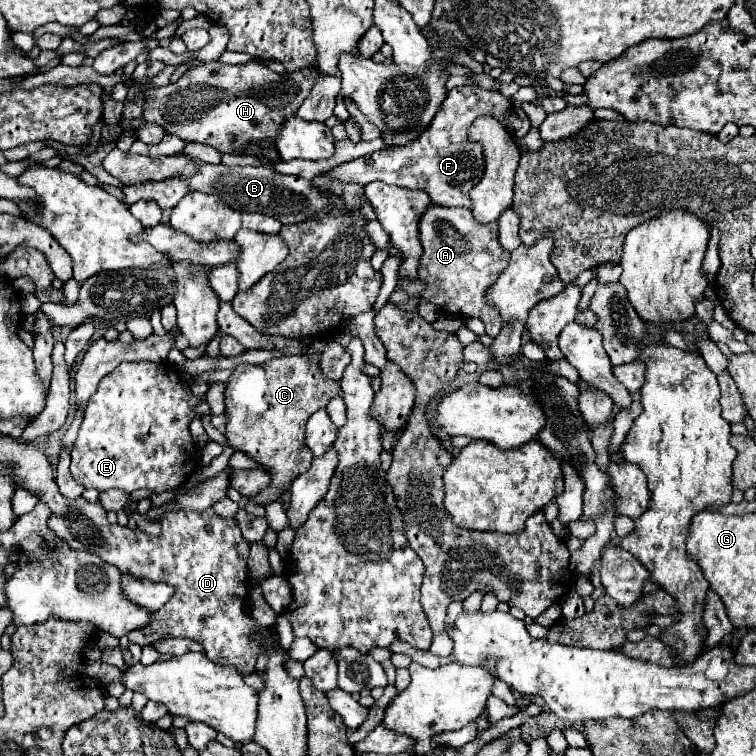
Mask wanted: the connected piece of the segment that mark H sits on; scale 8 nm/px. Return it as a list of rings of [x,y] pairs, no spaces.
[[[209,62],[209,64],[201,64],[197,68],[187,70],[183,78],[175,84],[151,88],[151,96],[147,96],[147,104],[143,106],[143,118],[147,122],[159,124],[163,130],[183,140],[213,146],[223,154],[235,154],[235,152],[241,152],[243,146],[251,142],[265,142],[265,140],[275,142],[283,118],[293,116],[299,110],[303,100],[309,96],[315,84],[315,78],[317,78],[315,66],[295,70],[295,72],[275,74],[257,62],[247,62],[247,64]]]

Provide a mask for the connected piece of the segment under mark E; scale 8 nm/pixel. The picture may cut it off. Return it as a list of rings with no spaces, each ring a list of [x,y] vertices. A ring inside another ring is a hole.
[[[147,360],[119,364],[111,374],[103,376],[97,392],[87,402],[85,418],[71,450],[73,478],[85,488],[97,488],[99,492],[111,488],[121,488],[125,492],[139,488],[149,488],[153,492],[173,490],[199,466],[199,463],[191,463],[191,456],[195,456],[197,450],[189,432],[191,420],[199,416],[195,412],[197,404],[201,404],[201,398],[197,398],[187,384],[185,388],[173,384],[173,372],[165,370],[161,364]]]

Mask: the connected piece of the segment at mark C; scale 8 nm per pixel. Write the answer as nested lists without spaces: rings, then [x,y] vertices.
[[[309,347],[307,354],[281,356],[257,366],[237,366],[225,388],[227,404],[227,440],[231,446],[257,460],[271,476],[271,484],[259,492],[253,502],[267,506],[289,492],[291,482],[307,472],[313,454],[305,444],[305,422],[309,416],[325,408],[327,402],[339,396],[339,382],[325,380],[319,370],[319,354]]]

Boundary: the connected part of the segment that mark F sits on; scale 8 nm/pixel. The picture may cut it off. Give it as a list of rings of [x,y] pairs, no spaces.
[[[477,86],[453,88],[443,100],[431,126],[427,128],[427,132],[423,132],[419,140],[401,148],[379,150],[363,158],[349,160],[327,172],[327,176],[339,178],[341,182],[357,182],[361,186],[381,180],[385,184],[395,184],[409,190],[423,190],[429,194],[431,202],[439,206],[471,208],[469,190],[477,184],[477,180],[481,180],[485,160],[483,160],[483,148],[467,138],[467,130],[473,124],[473,120],[483,114],[491,114],[505,124],[505,114],[509,108],[511,108],[509,100],[499,92],[483,90]]]

